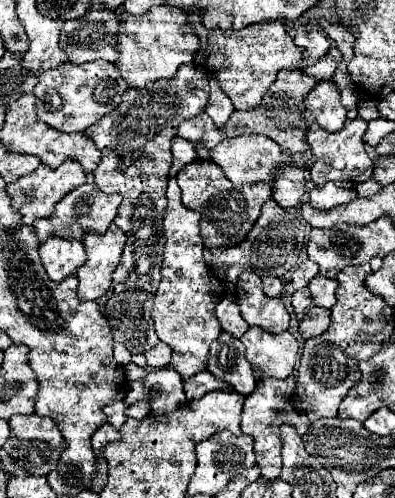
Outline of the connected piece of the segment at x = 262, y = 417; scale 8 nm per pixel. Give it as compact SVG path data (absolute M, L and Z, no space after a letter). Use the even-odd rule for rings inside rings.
M289 376L283 380L267 378L261 380L255 388L253 394L249 394L245 398L245 406L243 406L243 418L241 418L241 430L243 434L251 434L255 438L255 458L257 458L257 466L261 470L261 476L267 480L279 478L281 472L281 438L277 434L277 428L273 424L283 424L283 422L291 422L297 432L301 436L305 434L305 430L309 428L309 418L303 414L299 398L297 398L296 384L293 376ZM281 410L285 412L285 418L277 416L275 412Z

